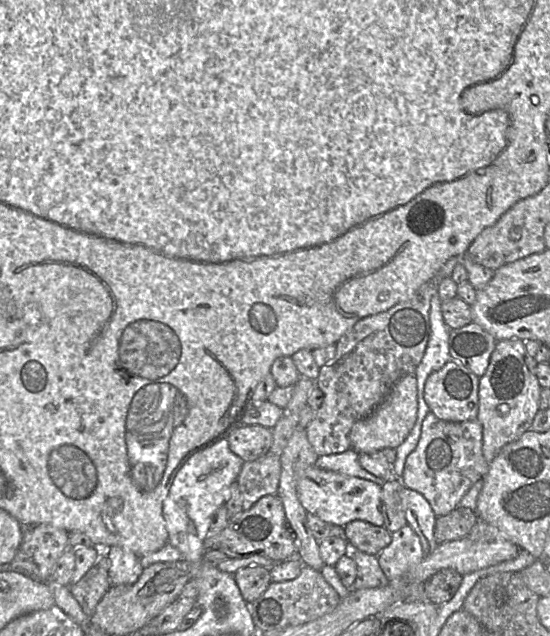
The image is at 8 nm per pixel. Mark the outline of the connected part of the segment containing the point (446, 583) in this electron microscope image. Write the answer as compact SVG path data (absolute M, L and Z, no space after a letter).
M442 569L423 582L427 601L439 606L451 600L463 576L452 569Z

